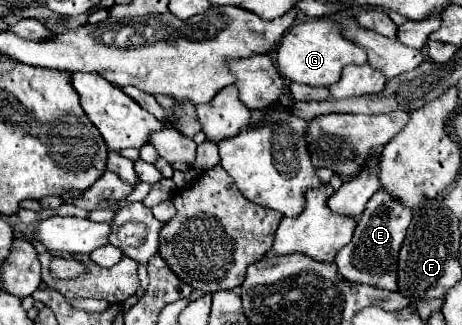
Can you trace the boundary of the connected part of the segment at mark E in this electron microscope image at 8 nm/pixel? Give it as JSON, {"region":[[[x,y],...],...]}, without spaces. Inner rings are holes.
{"region":[[[379,189],[365,205],[365,211],[359,217],[351,243],[337,253],[339,273],[353,283],[373,285],[385,291],[397,291],[397,255],[409,223],[411,211],[403,207],[395,197]]]}

